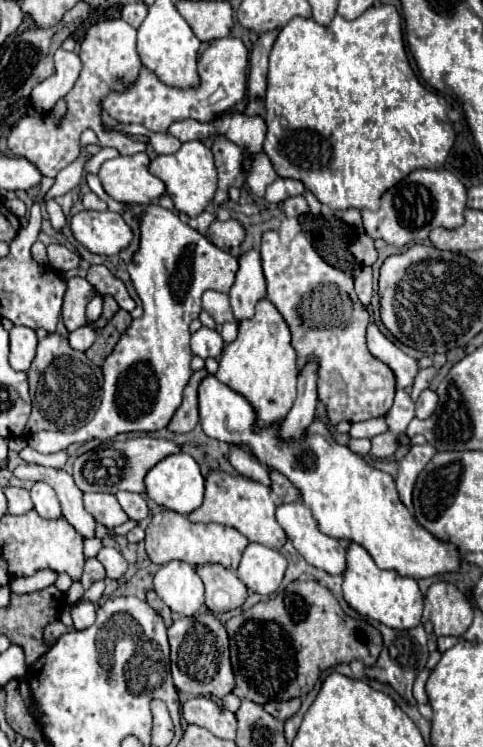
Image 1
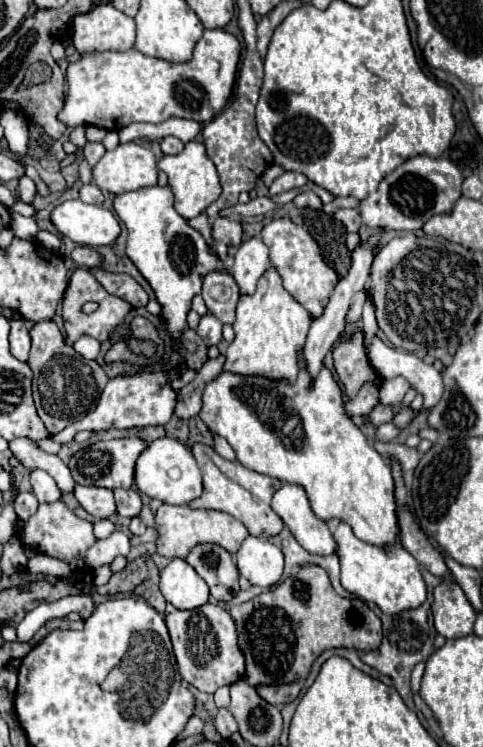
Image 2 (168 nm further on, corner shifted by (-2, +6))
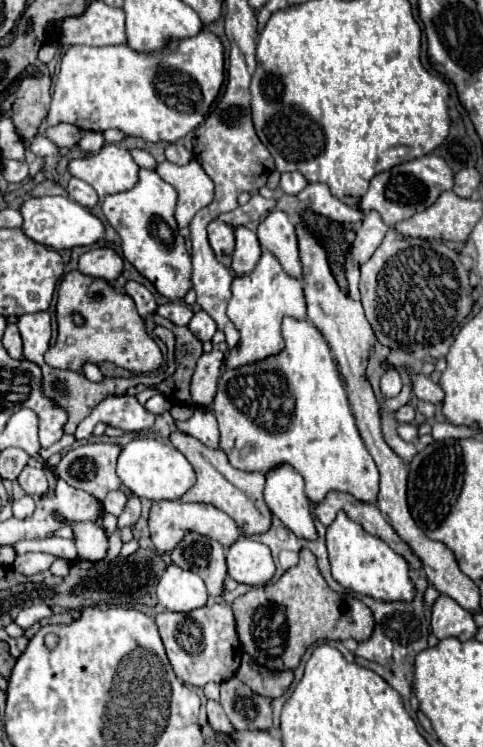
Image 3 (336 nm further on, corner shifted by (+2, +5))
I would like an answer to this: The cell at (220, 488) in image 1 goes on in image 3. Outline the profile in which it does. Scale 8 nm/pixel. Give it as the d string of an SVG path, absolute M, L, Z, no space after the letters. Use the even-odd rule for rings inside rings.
M178 430L170 434L170 444L188 458L188 462L194 466L194 472L196 472L196 484L180 498L182 502L212 504L212 506L220 508L222 512L226 512L230 518L234 518L238 528L246 534L264 534L270 528L272 512L268 510L268 506L262 498L264 474L244 472L244 470L234 468L220 448L206 448L200 440L196 440L184 432L178 432Z

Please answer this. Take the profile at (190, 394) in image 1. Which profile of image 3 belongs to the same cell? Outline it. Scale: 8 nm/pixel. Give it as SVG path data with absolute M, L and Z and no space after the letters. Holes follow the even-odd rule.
M212 350L210 354L200 356L194 376L192 376L190 406L210 406L212 404L214 392L216 392L216 382L220 378L222 360L224 360L224 354L218 350Z

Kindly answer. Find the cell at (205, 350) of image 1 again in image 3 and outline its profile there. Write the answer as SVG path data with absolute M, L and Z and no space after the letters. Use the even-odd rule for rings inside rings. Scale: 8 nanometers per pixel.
M198 310L198 312L194 312L192 320L188 322L188 328L196 338L200 338L202 342L208 342L208 340L212 340L212 336L216 332L216 322L204 310Z

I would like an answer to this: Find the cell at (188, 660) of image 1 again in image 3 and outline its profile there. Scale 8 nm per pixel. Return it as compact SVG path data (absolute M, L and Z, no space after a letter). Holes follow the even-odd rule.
M210 602L188 614L160 612L156 616L156 626L164 642L168 660L182 682L202 688L208 682L224 682L236 674L242 648L230 606Z

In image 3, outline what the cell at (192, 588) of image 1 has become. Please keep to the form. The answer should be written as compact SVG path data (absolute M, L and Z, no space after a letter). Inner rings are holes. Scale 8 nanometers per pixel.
M170 564L162 574L156 586L156 594L158 594L158 604L164 610L184 612L184 614L204 606L208 600L208 590L204 586L204 580L190 570L178 568L176 564Z

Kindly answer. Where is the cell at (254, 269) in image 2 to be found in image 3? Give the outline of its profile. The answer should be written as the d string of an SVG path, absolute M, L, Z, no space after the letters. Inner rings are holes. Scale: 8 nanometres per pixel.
M236 226L236 250L232 256L232 270L234 274L248 274L260 260L260 244L252 230L246 226Z

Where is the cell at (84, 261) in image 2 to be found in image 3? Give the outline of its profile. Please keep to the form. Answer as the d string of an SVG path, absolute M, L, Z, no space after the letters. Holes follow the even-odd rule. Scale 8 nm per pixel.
M94 248L94 250L88 250L80 256L80 262L78 262L78 270L88 274L88 276L94 276L94 278L102 278L102 280L116 280L120 274L122 274L122 258L110 250L110 248Z

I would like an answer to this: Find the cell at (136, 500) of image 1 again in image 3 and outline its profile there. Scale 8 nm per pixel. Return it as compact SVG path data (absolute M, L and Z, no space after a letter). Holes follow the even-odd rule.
M112 490L104 500L104 510L114 516L120 516L124 506L126 506L126 494L122 490Z

